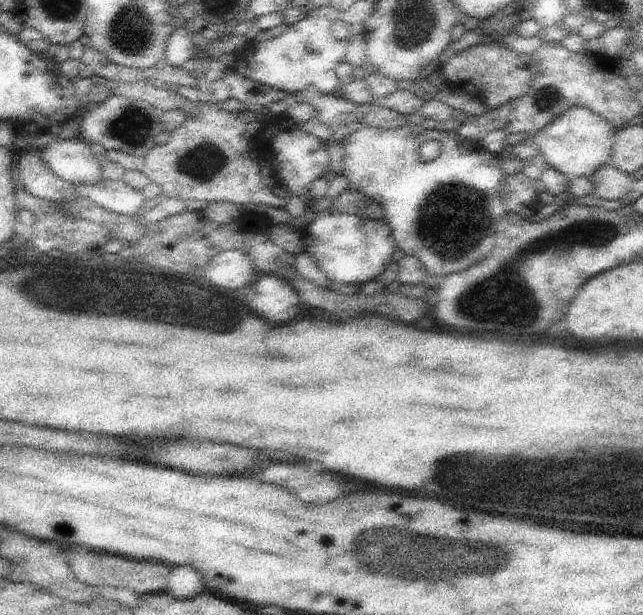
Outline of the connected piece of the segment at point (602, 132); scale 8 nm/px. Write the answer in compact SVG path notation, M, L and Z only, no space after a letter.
M577 106L577 108L569 108L563 116L553 120L539 134L535 134L533 142L539 148L539 154L543 156L547 166L563 174L563 178L569 182L573 176L591 178L595 170L607 166L615 132L617 130L613 130L613 126L609 126L609 122L603 120L599 114Z

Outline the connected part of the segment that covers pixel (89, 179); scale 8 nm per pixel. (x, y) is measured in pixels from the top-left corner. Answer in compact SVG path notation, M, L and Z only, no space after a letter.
M81 138L53 140L39 156L57 178L73 186L95 186L103 180L103 164L95 160L95 154L89 152L89 146Z

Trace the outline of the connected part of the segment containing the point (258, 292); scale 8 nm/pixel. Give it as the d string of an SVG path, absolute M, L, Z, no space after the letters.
M261 274L253 284L253 310L257 316L273 324L285 324L295 318L295 314L299 312L299 298L283 278Z

